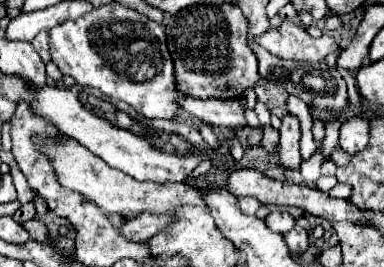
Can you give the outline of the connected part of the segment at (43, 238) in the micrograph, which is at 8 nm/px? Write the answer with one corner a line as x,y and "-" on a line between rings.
31,219
31,221
23,223
23,227
31,233
31,237
33,237
35,241
39,241
39,243
51,243
51,241
49,241
49,235
47,235
47,229
45,229
45,225
43,225
41,221

